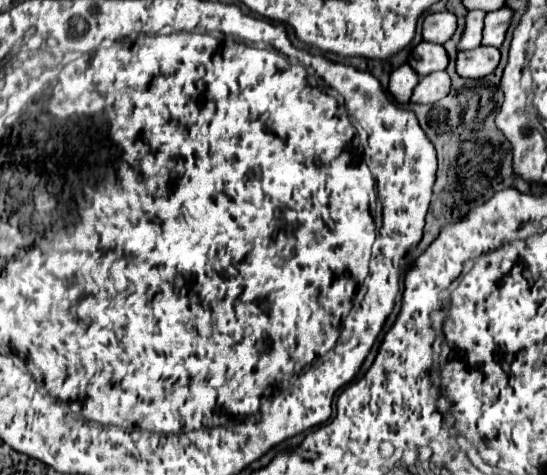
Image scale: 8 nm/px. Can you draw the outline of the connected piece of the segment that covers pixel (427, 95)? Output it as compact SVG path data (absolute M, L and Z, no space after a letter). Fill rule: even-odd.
M436 72L432 76L424 76L420 80L420 84L414 88L412 94L412 102L418 104L434 104L438 100L442 100L444 96L448 96L452 86L452 80L446 72Z

